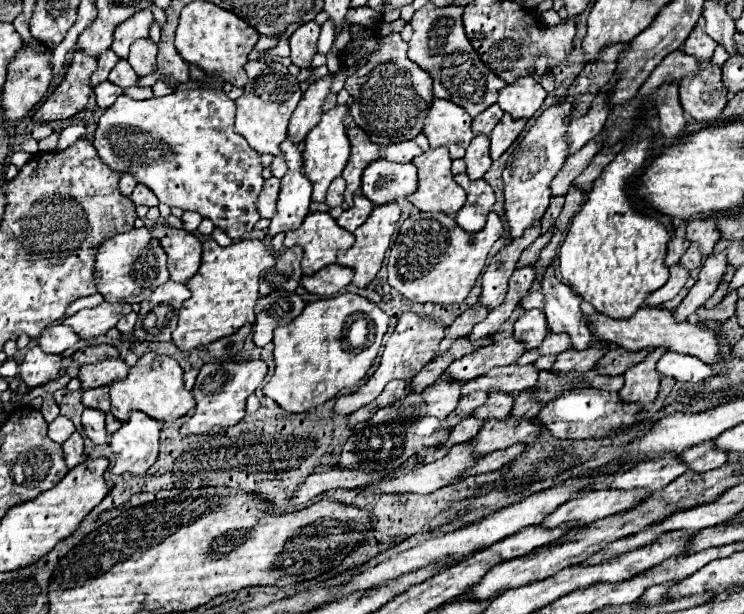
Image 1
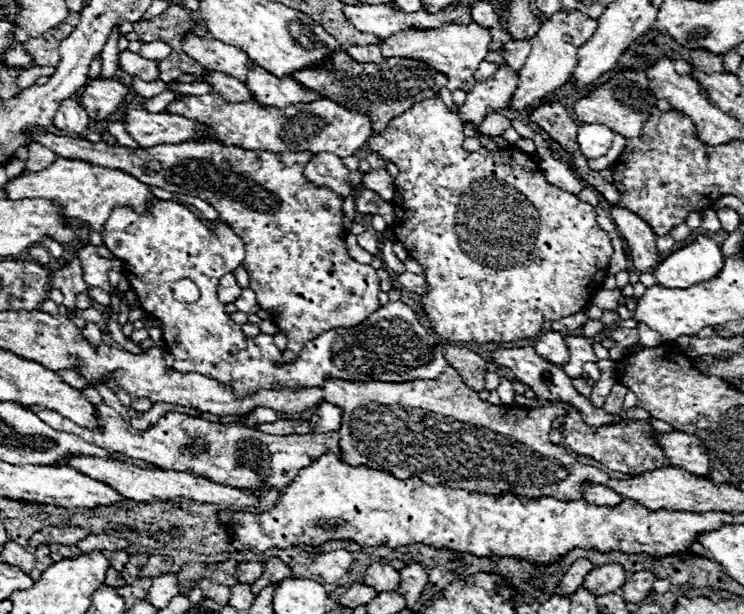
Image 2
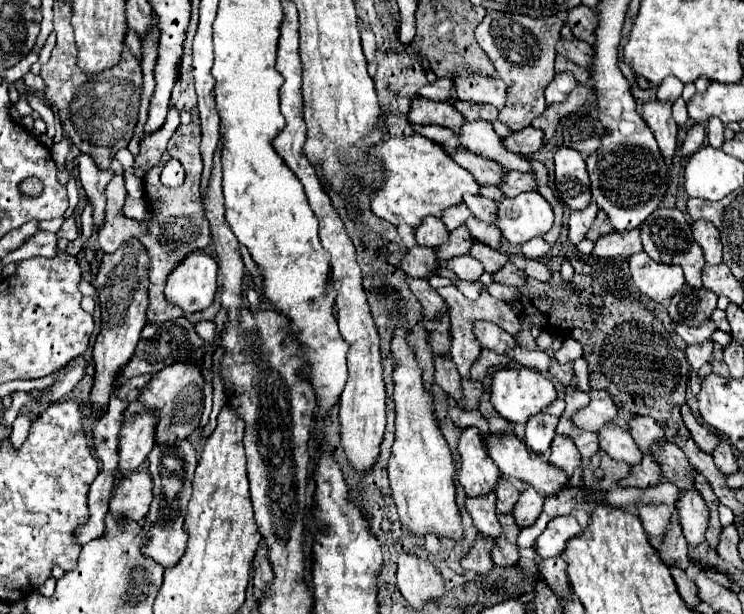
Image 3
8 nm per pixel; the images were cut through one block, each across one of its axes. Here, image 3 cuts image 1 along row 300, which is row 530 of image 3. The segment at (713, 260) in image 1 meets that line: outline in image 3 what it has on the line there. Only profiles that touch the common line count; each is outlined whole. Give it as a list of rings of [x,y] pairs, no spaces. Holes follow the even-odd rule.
[[[680,490],[676,510],[686,542],[690,546],[698,546],[700,542],[704,542],[704,532],[708,526],[708,508],[702,496],[696,490]]]

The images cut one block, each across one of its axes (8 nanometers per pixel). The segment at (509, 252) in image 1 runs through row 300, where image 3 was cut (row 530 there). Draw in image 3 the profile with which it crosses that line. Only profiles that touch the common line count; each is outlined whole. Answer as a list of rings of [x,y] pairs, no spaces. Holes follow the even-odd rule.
[[[488,492],[488,494],[478,496],[478,498],[466,496],[464,506],[466,506],[468,514],[472,516],[476,528],[482,534],[486,534],[490,538],[496,538],[502,532],[502,526],[496,518],[496,496],[494,496],[494,492]]]

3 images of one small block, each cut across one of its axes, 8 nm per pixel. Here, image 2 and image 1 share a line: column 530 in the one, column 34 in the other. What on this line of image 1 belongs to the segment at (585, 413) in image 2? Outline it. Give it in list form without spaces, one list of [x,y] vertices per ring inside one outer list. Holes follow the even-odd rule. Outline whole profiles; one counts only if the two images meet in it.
[[[38,346],[30,348],[24,362],[20,364],[20,380],[28,388],[44,386],[56,380],[64,372],[60,354],[44,354]]]

